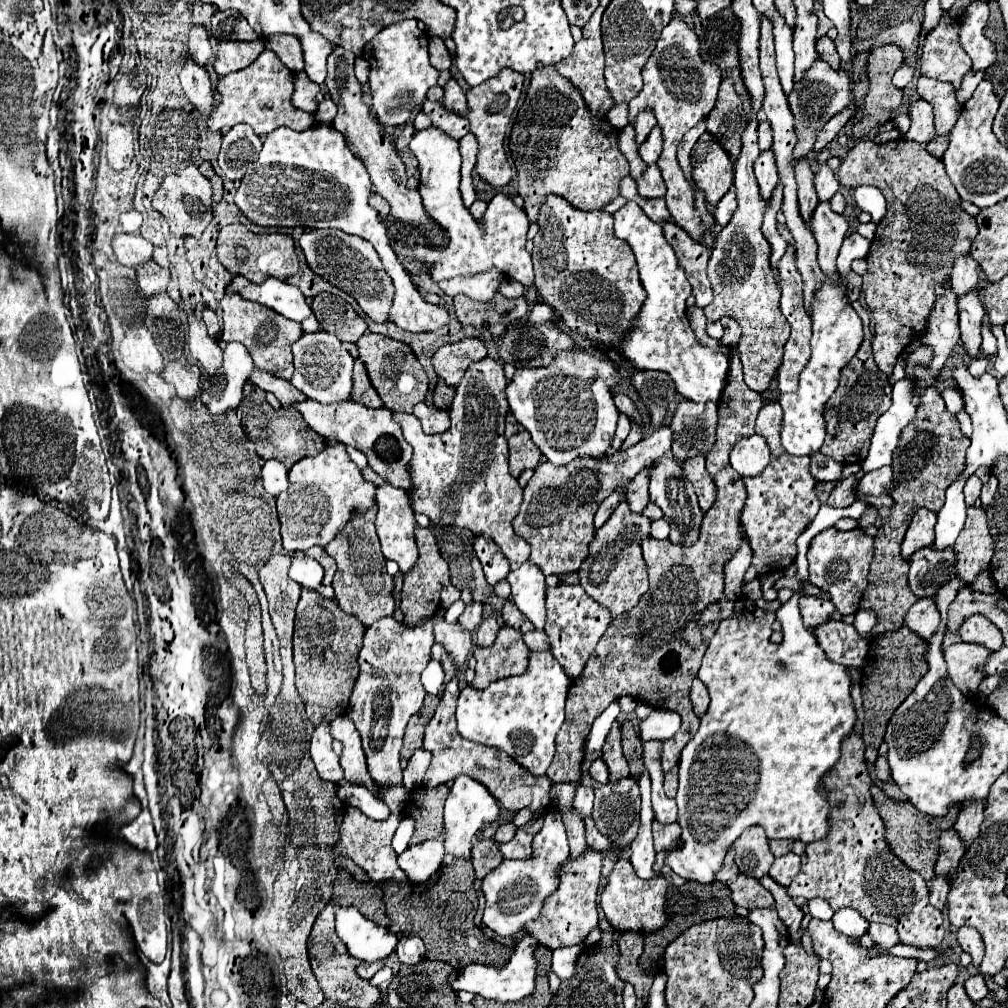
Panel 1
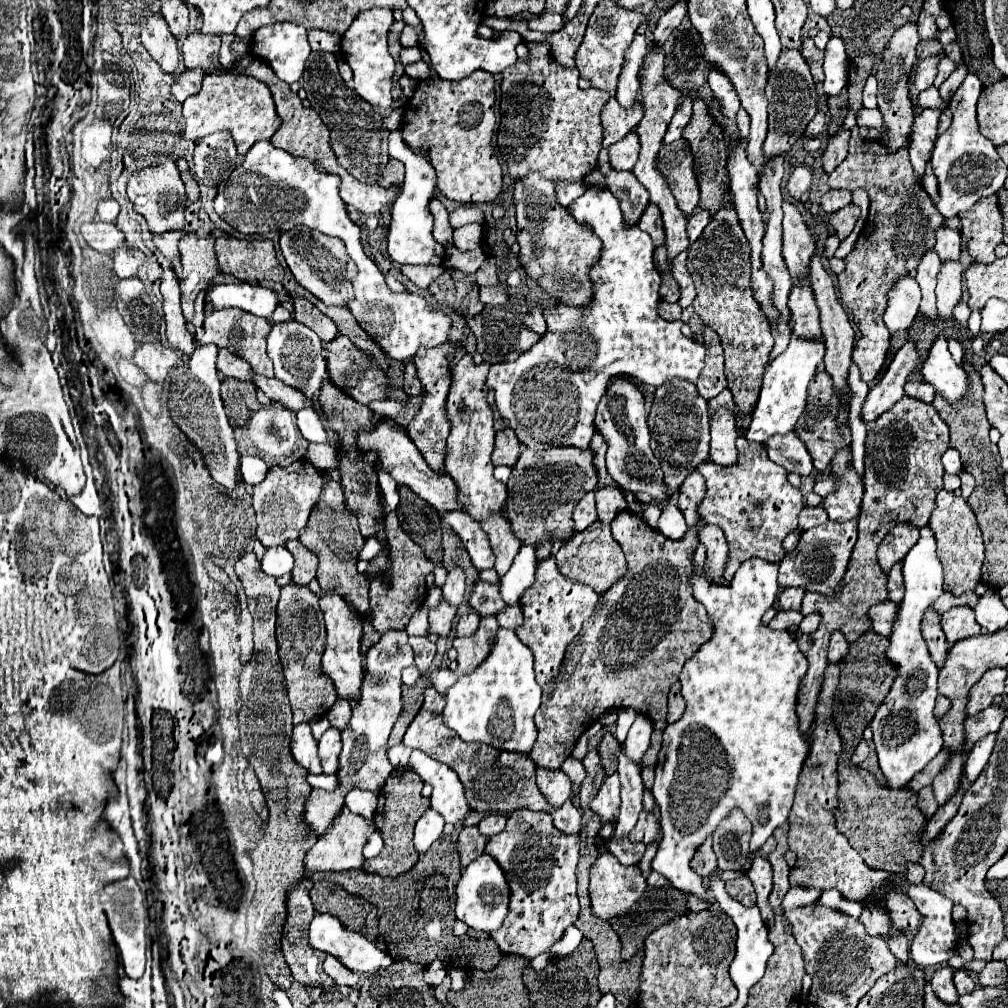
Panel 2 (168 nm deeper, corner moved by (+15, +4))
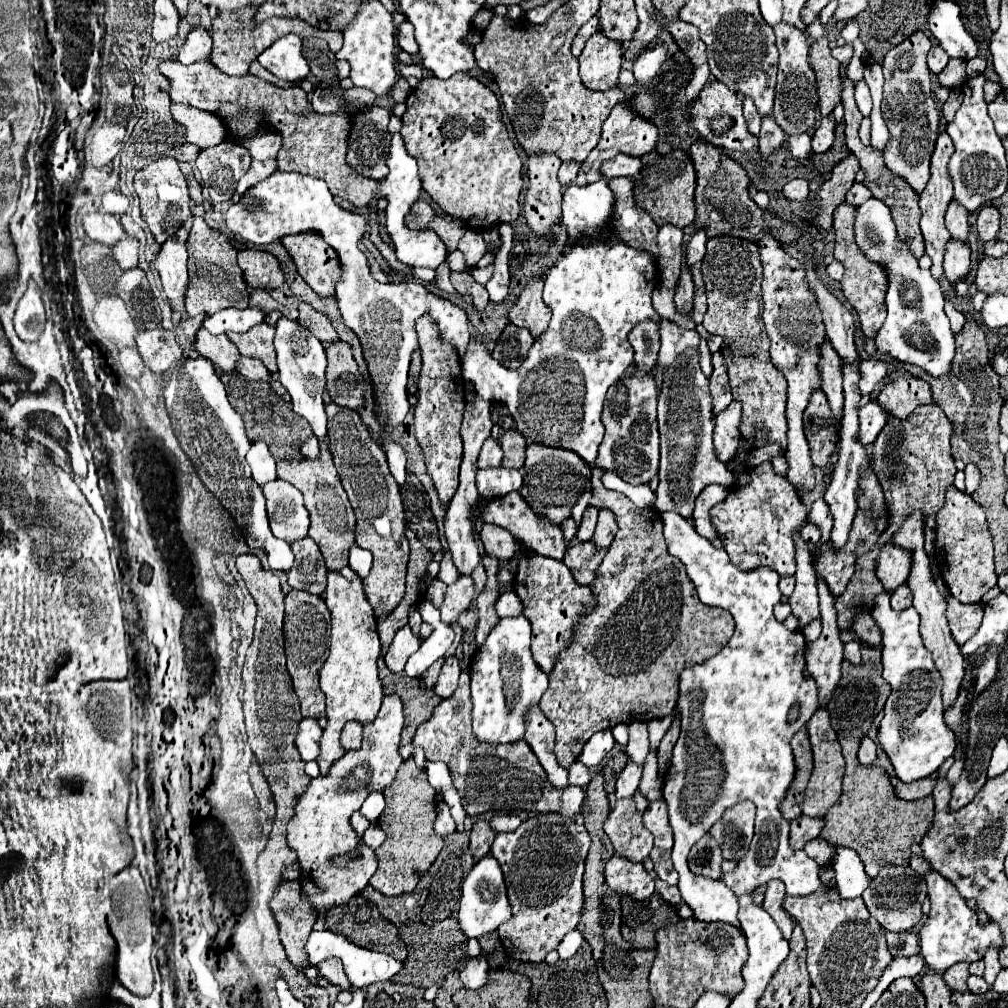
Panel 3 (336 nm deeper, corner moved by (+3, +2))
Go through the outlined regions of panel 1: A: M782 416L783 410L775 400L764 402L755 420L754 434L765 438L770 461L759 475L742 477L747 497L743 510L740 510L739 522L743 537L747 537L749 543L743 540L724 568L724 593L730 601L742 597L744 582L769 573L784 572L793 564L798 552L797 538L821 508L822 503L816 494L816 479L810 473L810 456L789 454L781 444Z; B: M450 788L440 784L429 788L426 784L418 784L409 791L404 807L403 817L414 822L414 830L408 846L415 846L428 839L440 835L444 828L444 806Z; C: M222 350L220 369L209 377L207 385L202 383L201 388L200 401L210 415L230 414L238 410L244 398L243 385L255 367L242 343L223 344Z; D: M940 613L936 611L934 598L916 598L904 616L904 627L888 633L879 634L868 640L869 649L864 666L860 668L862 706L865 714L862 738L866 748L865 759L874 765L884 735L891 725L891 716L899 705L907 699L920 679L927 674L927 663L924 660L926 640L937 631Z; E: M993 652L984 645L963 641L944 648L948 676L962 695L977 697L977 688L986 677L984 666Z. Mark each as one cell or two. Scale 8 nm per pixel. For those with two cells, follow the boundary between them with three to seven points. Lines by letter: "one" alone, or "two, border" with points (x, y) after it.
A: two, border (748, 543), (751, 550), (751, 559), (749, 566), (744, 572), (744, 581)
B: one
C: one
D: two, border (904, 626), (915, 633), (925, 640)
E: one

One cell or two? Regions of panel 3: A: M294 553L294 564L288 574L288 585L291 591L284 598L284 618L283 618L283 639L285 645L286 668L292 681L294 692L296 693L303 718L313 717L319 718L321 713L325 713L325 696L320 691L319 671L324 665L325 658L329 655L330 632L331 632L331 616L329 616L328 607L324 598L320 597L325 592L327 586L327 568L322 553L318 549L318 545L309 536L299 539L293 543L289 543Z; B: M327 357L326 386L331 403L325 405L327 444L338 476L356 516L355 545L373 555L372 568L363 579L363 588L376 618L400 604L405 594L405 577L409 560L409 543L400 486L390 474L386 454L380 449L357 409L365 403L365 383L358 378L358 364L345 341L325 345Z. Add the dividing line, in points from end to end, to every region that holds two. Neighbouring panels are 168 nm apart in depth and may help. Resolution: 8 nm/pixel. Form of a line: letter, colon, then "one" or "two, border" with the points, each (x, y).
A: two, border (292, 590), (305, 590), (319, 596)
B: two, border (331, 402), (343, 406), (355, 410)

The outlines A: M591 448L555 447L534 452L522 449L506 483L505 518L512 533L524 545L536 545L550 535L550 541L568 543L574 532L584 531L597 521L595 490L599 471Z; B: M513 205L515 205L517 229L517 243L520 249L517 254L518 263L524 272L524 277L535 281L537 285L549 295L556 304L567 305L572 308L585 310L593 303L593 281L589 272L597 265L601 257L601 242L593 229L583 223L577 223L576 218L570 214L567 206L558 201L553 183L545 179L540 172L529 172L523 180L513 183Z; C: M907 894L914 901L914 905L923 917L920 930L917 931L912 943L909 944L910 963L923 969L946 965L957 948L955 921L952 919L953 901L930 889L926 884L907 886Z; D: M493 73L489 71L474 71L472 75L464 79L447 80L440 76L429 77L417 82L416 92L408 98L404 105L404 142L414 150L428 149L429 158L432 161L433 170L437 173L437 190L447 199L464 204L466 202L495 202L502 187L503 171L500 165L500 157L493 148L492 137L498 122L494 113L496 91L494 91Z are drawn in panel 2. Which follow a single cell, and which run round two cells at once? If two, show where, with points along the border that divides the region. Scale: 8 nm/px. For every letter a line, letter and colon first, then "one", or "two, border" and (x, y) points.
A: two, border (594, 491), (589, 491), (573, 508), (572, 520), (575, 531)
B: one
C: one
D: one

